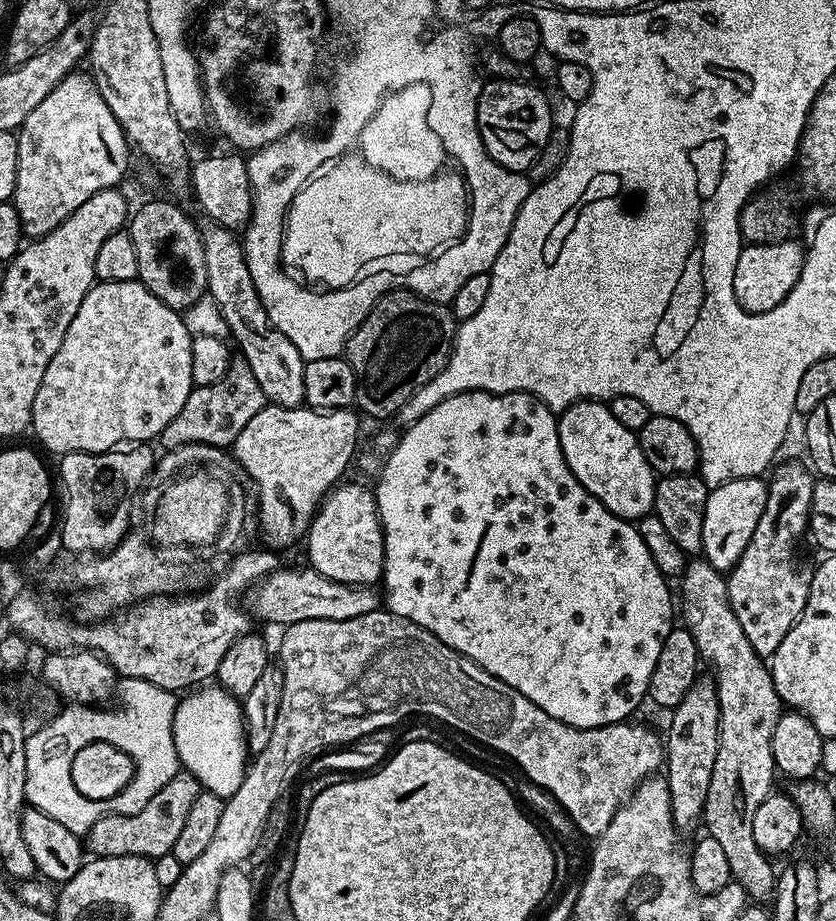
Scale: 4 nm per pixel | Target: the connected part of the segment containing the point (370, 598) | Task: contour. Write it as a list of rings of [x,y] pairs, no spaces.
[[[281,566],[269,576],[257,580],[246,593],[247,611],[255,619],[257,616],[268,624],[287,626],[311,620],[342,622],[346,618],[358,618],[362,614],[370,614],[381,607],[381,593],[373,585],[334,582],[315,572],[311,566],[303,567]]]

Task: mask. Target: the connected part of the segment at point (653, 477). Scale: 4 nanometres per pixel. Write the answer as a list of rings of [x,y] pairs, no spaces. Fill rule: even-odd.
[[[579,400],[577,404],[571,404],[569,408],[559,413],[556,425],[566,466],[570,466],[574,478],[578,478],[584,489],[594,498],[598,498],[598,502],[602,502],[606,510],[629,522],[640,522],[647,512],[649,515],[653,511],[656,503],[657,473],[652,471],[650,462],[646,462],[646,454],[642,454],[639,435],[626,430],[626,426],[622,426],[622,422],[618,422],[614,414],[610,414],[607,403],[598,400]]]

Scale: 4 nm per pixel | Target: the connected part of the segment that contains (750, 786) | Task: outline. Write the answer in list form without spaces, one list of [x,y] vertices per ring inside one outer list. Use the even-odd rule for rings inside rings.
[[[703,558],[689,560],[692,561],[685,566],[684,577],[680,580],[680,596],[678,592],[679,603],[680,600],[684,603],[682,624],[694,638],[700,651],[701,661],[707,667],[709,664],[710,667],[716,668],[714,679],[718,694],[718,730],[720,731],[718,758],[714,758],[714,770],[710,774],[710,790],[706,794],[702,824],[707,835],[713,836],[721,844],[730,862],[732,879],[743,886],[744,891],[748,893],[749,901],[771,901],[776,894],[778,872],[775,867],[772,869],[773,861],[761,852],[758,842],[754,842],[754,813],[773,791],[772,776],[777,775],[772,753],[772,739],[774,726],[778,726],[782,715],[780,696],[772,681],[771,667],[766,663],[765,657],[759,656],[754,646],[750,646],[750,640],[742,631],[742,625],[738,623],[738,618],[734,618],[734,610],[728,601],[727,579],[718,570],[714,570],[714,566],[710,566],[708,560]]]

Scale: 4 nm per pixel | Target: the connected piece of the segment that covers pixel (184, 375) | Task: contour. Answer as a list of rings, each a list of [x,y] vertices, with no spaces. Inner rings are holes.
[[[139,279],[126,282],[97,282],[82,298],[74,322],[58,346],[58,354],[50,358],[42,386],[34,394],[31,431],[36,431],[40,444],[57,457],[71,452],[110,452],[129,442],[152,442],[186,406],[186,398],[194,387],[191,376],[192,341],[184,325],[183,315],[166,306]]]

